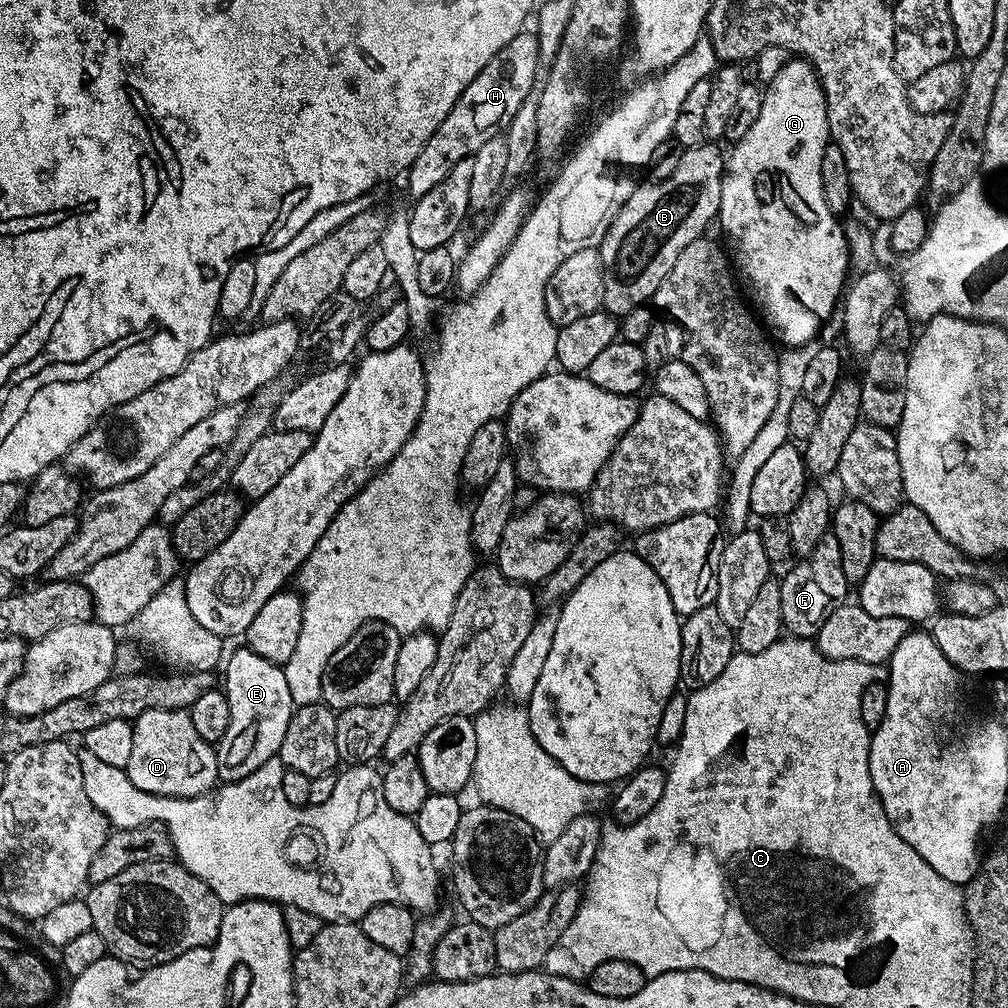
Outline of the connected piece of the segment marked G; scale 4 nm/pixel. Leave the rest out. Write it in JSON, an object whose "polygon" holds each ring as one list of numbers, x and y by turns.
{"polygon":[[790,58,786,62,786,66,782,66,782,70,778,70,778,74,774,74,774,78,767,81,763,93,762,111,758,113,754,126,750,126,746,138,737,140,731,145,732,153,730,151,727,153,718,219,727,242,729,240,740,251,736,260,734,256,734,264,738,272,738,267,740,267,740,272,744,275,745,282,748,283,748,292,752,295,753,300,751,303,755,305,758,312,758,307,760,307,759,315,762,317,763,323,771,329,774,336,774,331,776,331,775,339,777,341,780,339,781,345,787,346,789,349,797,349,801,345,815,341,825,321,838,308,838,301,841,299,846,288,846,281,849,279,847,240,844,237,843,227,838,223,834,213,826,206,826,198,822,194,822,154,830,143,830,133,828,130,828,103,824,97,824,88,820,84,820,77,816,75,816,69,803,58]]}

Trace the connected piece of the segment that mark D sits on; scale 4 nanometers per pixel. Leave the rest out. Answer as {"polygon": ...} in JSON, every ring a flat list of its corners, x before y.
{"polygon":[[146,710,132,725,134,742,126,769,130,782,146,794,170,798,194,798,213,791,219,781,218,758,213,745,206,743,194,730,187,711]]}

